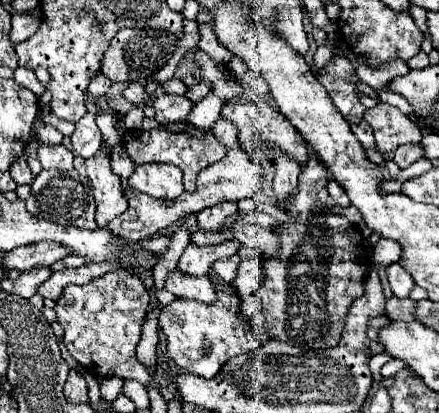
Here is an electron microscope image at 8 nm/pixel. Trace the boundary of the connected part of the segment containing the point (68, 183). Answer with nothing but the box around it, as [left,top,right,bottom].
[25,170,95,230]

